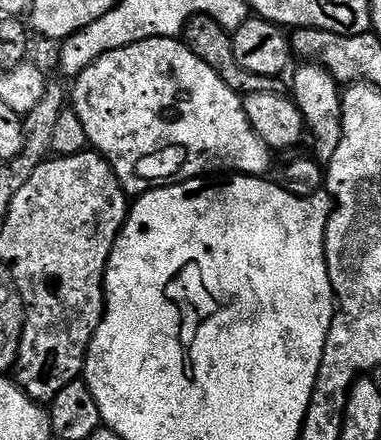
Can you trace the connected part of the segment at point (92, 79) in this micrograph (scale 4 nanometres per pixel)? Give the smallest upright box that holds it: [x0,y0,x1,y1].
[69,37,272,195]

